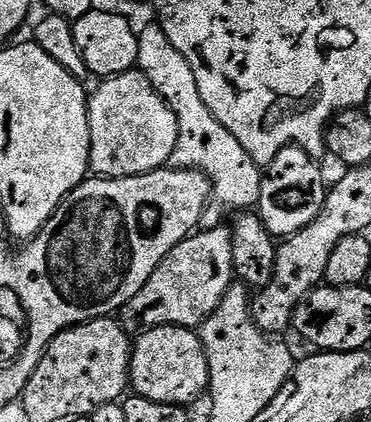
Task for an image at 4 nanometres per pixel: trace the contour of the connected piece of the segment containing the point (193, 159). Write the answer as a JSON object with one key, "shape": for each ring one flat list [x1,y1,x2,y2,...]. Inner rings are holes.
{"shape":[[151,23,144,29,142,27,139,29,136,68,147,78,150,86,154,86,157,90,188,88,188,105,185,108,177,107,175,109,178,122,178,142,174,146,174,154,170,161,171,167,188,168,192,172,200,172,206,176,212,184,211,199,215,203,217,200,222,207,240,208,236,210,255,209,260,202,262,182,264,181,261,165,256,164,254,158,250,158,250,154,246,154,246,150,242,150,242,142,238,142,238,138,234,138,234,134,230,134,230,130,226,130,226,126,222,126,222,122,218,122,218,118,214,118,214,114,210,114,210,106,206,106,206,102,202,102,202,94,198,94,198,81,194,78,194,70,190,70,190,62,186,62,186,58,182,58,182,54,178,54,178,50,174,50,170,38,166,38,159,23]]}

